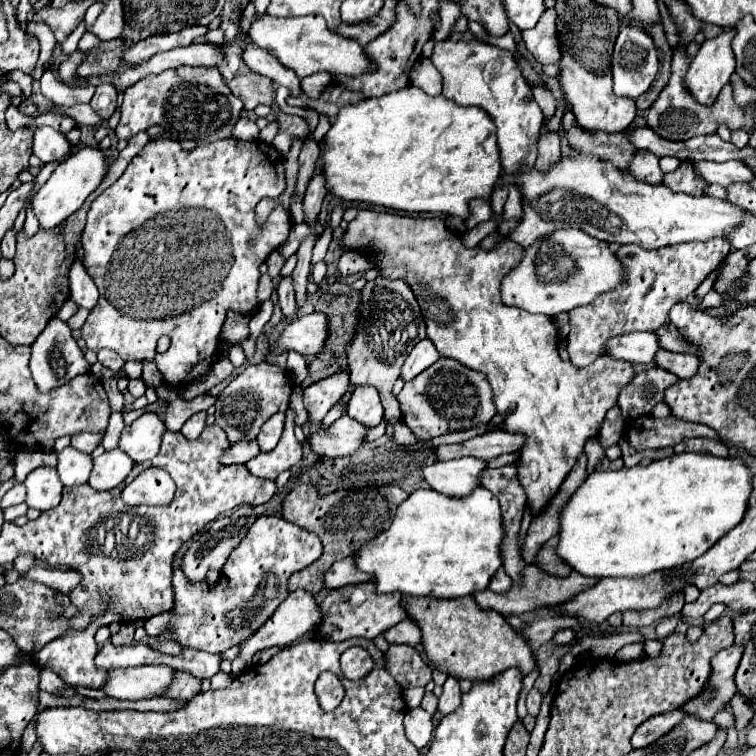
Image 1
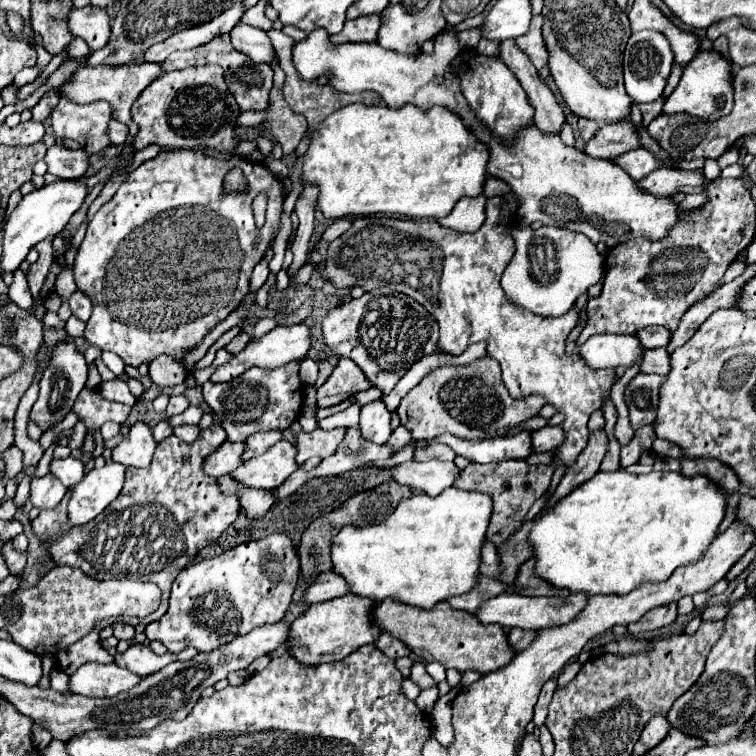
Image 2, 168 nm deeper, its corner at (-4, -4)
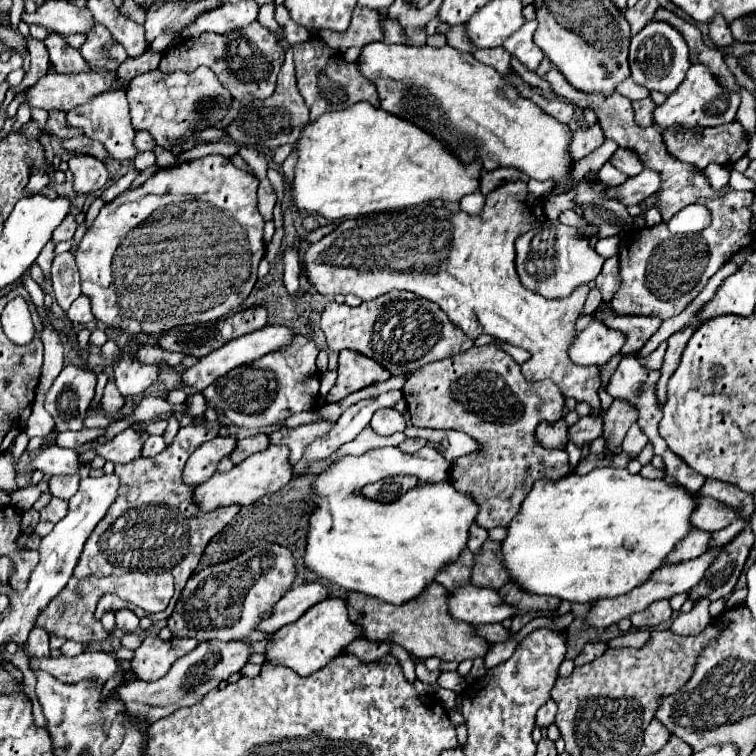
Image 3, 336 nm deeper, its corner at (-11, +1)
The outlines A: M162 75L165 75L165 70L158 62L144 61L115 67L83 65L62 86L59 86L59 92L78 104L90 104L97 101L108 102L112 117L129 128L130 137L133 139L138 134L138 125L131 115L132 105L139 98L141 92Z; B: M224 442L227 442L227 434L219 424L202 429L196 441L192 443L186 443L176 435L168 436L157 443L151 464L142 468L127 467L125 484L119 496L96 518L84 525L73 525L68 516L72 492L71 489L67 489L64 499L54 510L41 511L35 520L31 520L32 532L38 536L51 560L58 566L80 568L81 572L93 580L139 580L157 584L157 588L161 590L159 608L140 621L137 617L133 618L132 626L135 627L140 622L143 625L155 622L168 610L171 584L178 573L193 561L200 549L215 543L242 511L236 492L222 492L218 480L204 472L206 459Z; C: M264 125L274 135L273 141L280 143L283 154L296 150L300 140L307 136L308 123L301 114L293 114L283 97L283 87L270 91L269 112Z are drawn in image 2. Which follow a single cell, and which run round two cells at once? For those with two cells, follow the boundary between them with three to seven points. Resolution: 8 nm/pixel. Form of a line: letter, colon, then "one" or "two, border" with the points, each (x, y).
A: one
B: one
C: one

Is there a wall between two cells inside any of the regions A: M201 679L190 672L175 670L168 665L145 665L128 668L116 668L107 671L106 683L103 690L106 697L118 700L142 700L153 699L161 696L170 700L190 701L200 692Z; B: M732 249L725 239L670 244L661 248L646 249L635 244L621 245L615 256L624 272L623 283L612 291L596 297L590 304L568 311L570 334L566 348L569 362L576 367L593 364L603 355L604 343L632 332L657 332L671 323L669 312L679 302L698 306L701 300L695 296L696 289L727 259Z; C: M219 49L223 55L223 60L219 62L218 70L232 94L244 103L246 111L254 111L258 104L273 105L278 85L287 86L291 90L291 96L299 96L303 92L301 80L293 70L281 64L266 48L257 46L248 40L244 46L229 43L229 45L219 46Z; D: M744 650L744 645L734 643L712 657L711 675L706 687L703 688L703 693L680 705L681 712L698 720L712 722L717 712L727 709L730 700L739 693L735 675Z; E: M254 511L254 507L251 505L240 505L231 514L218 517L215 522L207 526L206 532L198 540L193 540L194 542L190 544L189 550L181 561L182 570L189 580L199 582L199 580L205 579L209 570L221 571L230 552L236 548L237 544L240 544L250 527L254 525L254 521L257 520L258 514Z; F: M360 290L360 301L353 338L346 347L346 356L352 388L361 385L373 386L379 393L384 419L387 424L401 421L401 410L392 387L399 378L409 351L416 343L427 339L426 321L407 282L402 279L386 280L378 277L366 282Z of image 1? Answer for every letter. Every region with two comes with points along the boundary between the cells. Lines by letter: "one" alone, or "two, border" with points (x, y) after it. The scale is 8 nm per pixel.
A: two, border (175, 670), (170, 684), (162, 695)
B: one
C: two, border (243, 46), (243, 61), (251, 69), (265, 75), (277, 85)
D: one
E: one
F: one

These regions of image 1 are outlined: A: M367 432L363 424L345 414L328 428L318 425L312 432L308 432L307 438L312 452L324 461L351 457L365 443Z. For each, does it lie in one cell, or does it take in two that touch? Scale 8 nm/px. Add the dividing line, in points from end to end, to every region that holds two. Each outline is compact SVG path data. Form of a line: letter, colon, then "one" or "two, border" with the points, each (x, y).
A: one

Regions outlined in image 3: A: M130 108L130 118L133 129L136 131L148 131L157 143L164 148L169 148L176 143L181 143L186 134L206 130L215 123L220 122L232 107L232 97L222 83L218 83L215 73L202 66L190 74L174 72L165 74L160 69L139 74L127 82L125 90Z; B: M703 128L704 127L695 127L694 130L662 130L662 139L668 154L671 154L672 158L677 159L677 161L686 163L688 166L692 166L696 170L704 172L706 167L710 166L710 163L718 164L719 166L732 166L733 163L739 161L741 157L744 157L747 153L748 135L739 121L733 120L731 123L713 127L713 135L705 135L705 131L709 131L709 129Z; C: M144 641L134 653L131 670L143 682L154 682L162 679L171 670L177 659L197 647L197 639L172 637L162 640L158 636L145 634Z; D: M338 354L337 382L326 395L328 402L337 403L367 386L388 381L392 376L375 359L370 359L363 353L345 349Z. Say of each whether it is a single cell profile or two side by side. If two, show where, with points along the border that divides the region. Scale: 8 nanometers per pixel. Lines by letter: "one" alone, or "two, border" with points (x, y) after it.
A: one
B: one
C: one
D: one

